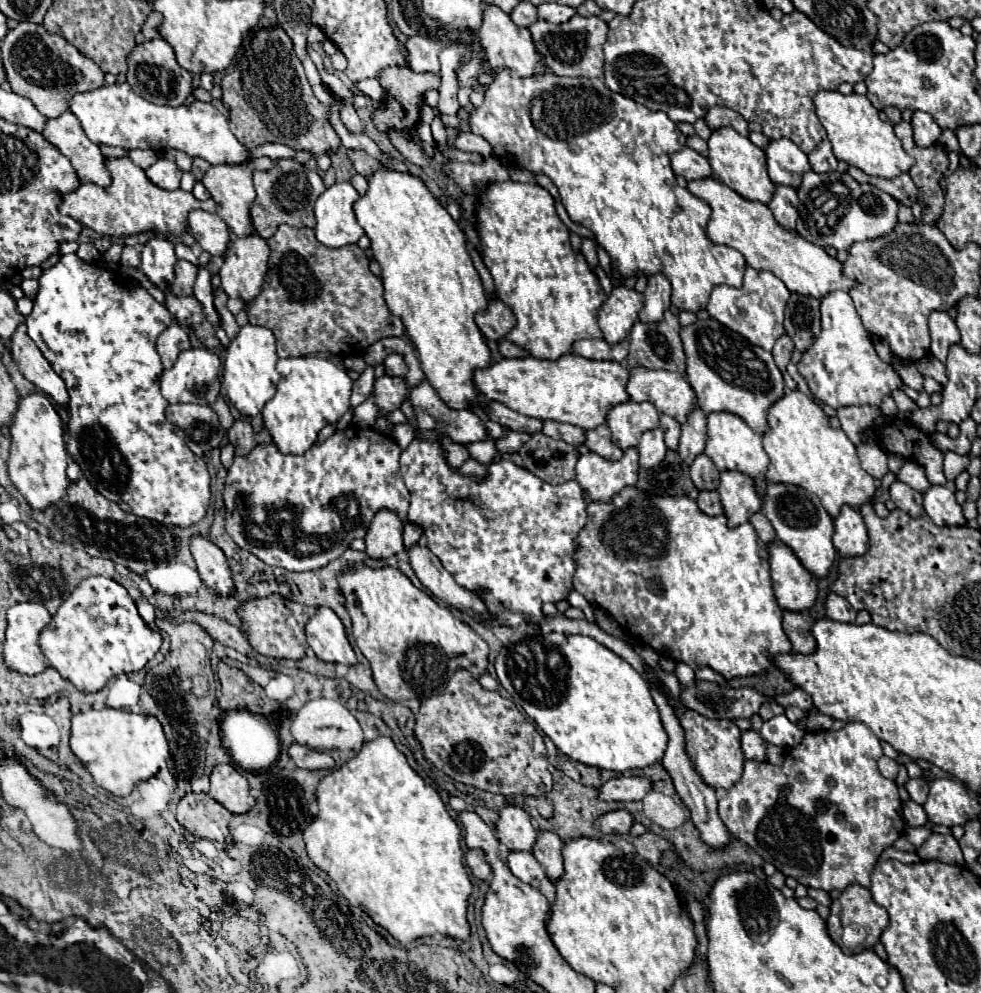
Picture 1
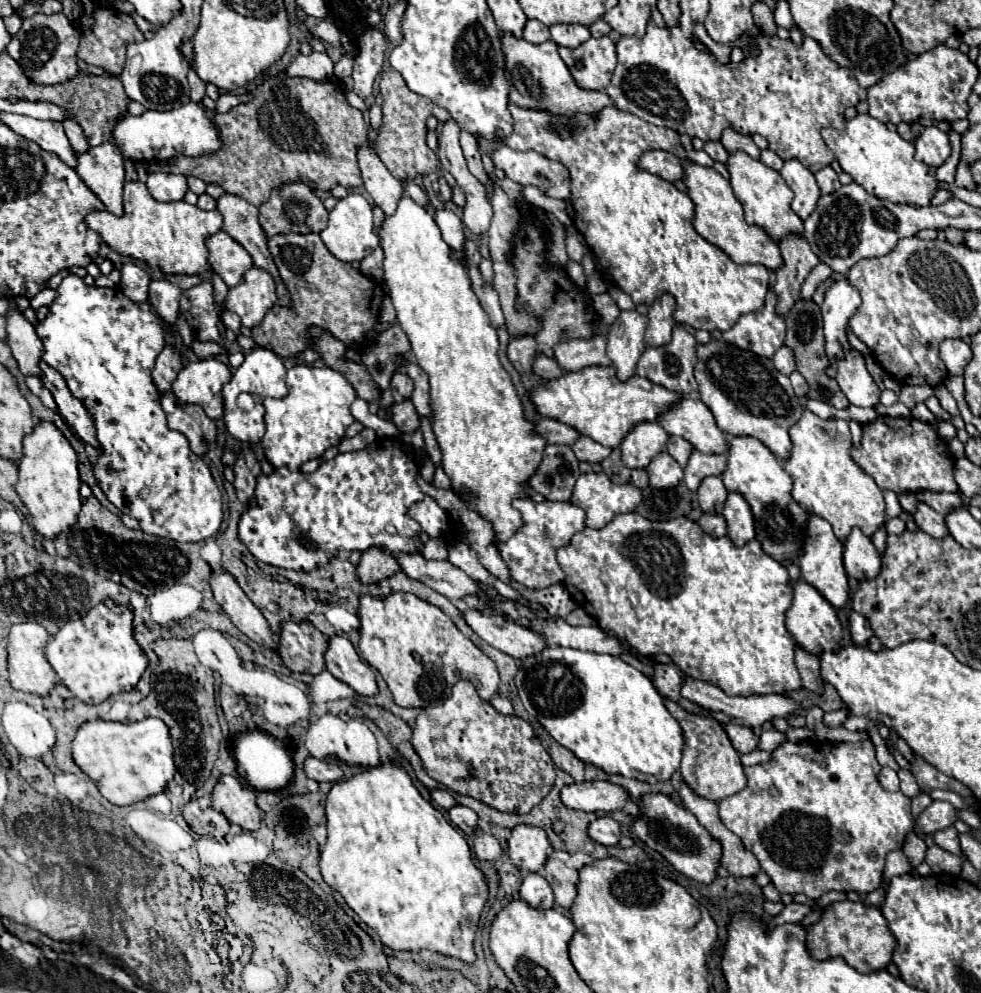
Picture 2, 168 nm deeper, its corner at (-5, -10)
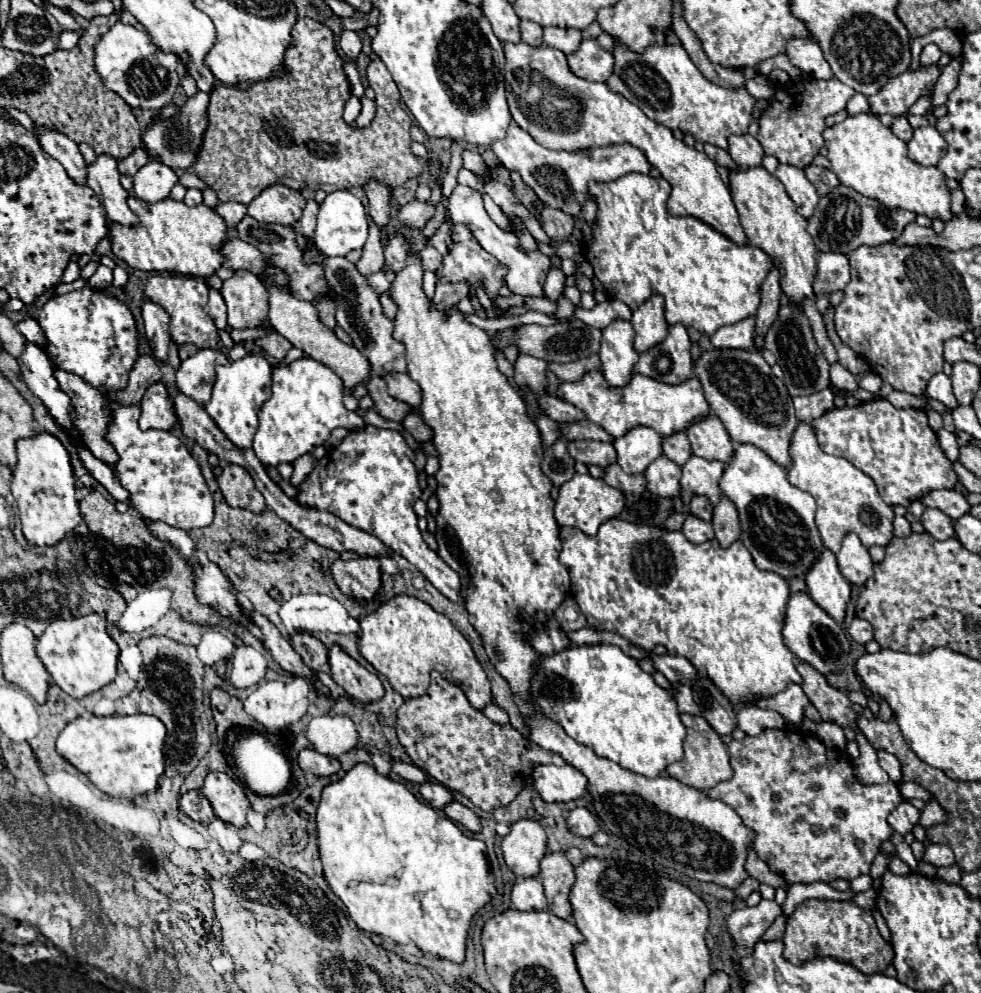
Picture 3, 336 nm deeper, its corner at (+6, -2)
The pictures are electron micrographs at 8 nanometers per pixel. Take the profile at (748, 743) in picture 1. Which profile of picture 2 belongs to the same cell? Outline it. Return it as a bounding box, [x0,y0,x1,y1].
[723,722,759,754]

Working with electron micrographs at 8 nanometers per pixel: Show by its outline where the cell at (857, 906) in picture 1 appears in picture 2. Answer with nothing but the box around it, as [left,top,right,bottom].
[807,902,897,974]

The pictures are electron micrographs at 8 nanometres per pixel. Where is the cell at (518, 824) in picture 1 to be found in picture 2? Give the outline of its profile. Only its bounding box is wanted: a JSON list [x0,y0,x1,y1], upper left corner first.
[509,826,549,872]

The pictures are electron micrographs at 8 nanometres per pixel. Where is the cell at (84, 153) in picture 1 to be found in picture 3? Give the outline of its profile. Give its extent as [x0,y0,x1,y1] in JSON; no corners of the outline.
[86,154,138,224]

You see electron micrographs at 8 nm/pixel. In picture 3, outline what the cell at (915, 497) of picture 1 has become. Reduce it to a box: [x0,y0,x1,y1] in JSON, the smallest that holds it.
[920,508,954,540]

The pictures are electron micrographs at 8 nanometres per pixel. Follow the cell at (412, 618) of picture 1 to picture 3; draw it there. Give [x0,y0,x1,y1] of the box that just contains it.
[358,594,492,710]

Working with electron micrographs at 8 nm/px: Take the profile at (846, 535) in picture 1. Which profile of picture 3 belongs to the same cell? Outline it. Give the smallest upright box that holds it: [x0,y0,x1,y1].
[836,534,872,584]

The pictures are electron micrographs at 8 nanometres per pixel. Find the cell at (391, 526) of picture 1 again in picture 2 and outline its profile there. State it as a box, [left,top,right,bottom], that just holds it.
[357,548,401,584]

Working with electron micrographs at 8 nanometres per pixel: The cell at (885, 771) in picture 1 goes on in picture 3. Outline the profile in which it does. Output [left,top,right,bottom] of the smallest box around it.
[852,744,888,784]

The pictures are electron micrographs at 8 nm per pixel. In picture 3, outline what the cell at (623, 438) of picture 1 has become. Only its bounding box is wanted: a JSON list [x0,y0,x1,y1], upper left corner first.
[614,426,662,472]

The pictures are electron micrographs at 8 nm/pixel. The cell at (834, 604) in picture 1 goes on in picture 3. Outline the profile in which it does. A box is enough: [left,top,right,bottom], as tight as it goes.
[848,616,874,644]

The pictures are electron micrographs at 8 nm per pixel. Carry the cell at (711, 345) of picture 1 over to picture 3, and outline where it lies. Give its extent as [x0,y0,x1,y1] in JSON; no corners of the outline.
[694,348,798,468]

